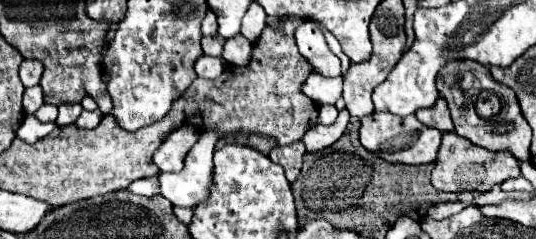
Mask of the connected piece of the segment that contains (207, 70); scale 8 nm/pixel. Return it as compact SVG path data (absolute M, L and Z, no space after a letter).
M201 55L195 63L195 71L199 77L203 79L217 79L227 67L227 61L221 57L209 57L209 55Z

